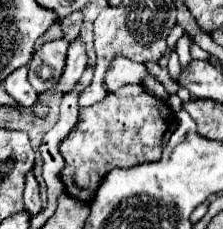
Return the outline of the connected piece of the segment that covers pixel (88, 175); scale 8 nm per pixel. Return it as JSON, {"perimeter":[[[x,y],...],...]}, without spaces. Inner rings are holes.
{"perimeter":[[[124,84],[116,92],[106,94],[102,102],[82,108],[78,124],[60,144],[60,154],[66,162],[60,172],[64,190],[72,198],[88,204],[94,198],[100,180],[112,168],[130,168],[134,164],[160,160],[172,114],[168,104],[148,94],[142,84]]]}

